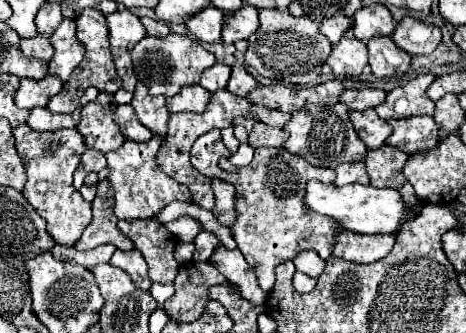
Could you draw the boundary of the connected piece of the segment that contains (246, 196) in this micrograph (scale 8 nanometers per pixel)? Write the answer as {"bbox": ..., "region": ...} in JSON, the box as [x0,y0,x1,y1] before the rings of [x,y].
{"bbox":[190,129,344,293],"region":[[[219,129],[200,135],[190,151],[194,169],[210,179],[216,177],[236,187],[236,223],[232,225],[232,233],[248,265],[256,271],[260,287],[270,293],[274,285],[274,267],[278,263],[294,259],[304,249],[314,249],[322,259],[332,255],[332,247],[336,245],[336,239],[342,235],[344,227],[336,219],[308,211],[304,205],[304,195],[306,183],[310,179],[334,183],[336,175],[332,169],[318,169],[308,165],[300,155],[292,155],[284,147],[256,149],[252,163],[248,167],[240,167],[238,173],[220,169],[219,160],[229,156],[230,152],[222,142]]]}

